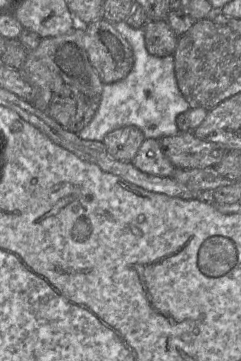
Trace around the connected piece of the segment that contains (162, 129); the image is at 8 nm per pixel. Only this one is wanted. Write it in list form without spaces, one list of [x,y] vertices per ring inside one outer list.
[[[126,21],[112,25],[131,46],[134,57],[133,68],[124,79],[111,84],[104,84],[101,101],[96,114],[90,123],[76,134],[85,140],[103,141],[109,132],[125,126],[138,127],[146,139],[153,138],[160,140],[163,137],[177,134],[179,129],[176,124],[176,118],[179,114],[187,112],[190,106],[181,94],[176,82],[174,56],[157,57],[149,54],[145,46],[144,26],[140,29],[134,29]]]

